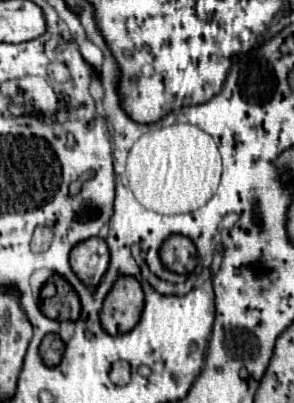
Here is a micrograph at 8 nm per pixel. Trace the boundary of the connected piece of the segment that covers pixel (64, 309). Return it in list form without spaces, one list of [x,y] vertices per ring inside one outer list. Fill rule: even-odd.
[[[59,275],[51,279],[57,293],[51,299],[41,301],[41,311],[53,321],[77,321],[81,315],[81,303],[73,287]]]

